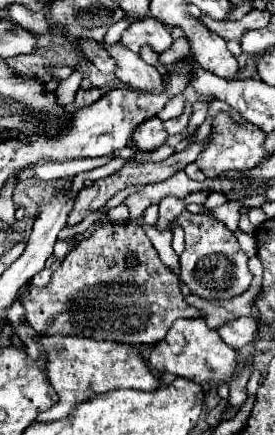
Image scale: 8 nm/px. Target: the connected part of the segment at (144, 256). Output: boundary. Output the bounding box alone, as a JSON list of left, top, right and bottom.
[20,221,202,345]

